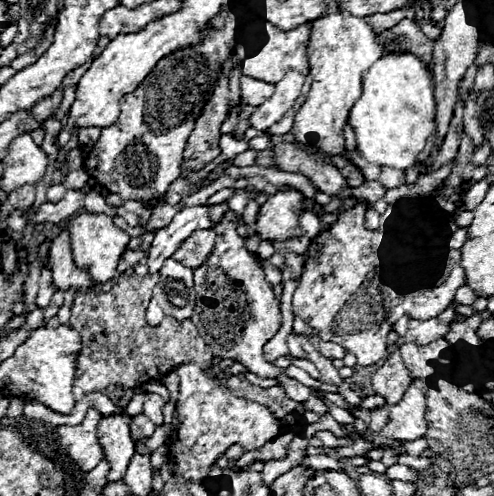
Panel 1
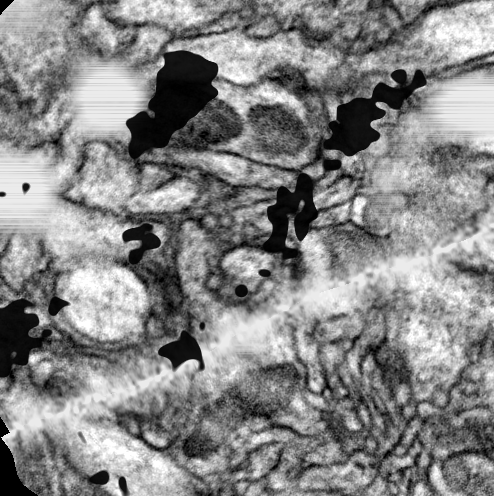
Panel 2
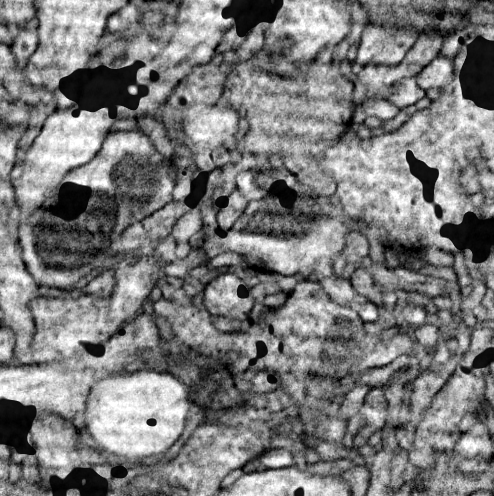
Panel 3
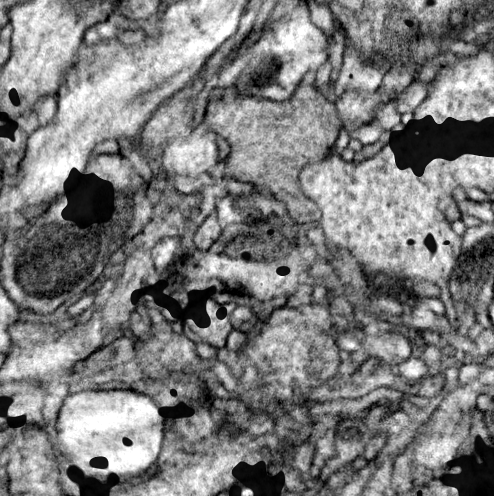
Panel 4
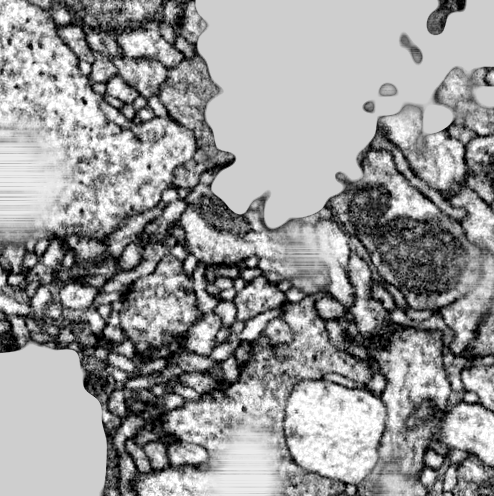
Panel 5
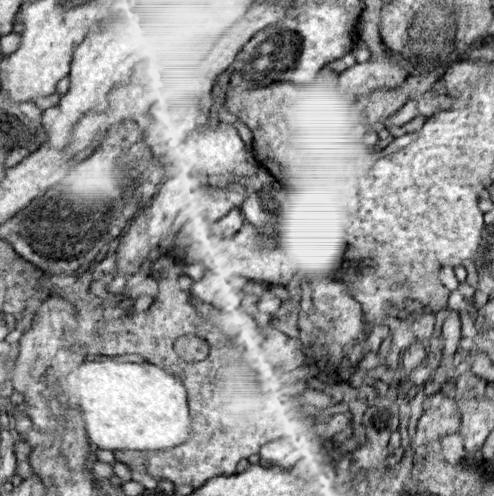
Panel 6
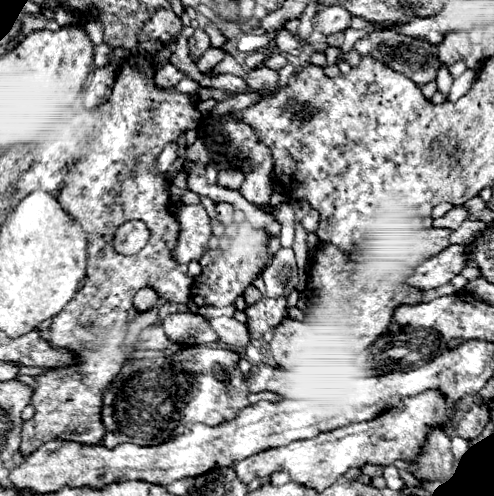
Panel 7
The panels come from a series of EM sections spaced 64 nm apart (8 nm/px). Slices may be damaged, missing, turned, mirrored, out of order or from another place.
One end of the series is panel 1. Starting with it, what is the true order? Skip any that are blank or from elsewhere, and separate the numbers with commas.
1, 2, 3, 4, 5, 6, 7

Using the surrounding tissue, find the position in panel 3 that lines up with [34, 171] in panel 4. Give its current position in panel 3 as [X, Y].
[48, 147]

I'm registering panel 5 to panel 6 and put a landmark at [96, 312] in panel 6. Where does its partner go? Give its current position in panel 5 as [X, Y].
[379, 340]

